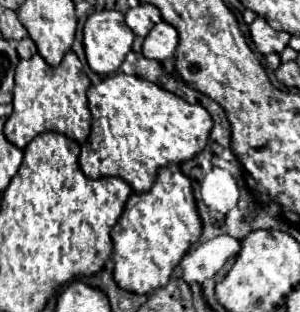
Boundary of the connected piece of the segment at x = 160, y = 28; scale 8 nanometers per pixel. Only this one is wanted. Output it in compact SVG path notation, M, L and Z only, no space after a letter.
M161 21L159 25L155 25L149 35L145 37L145 43L143 43L143 55L147 59L155 59L155 61L163 61L167 57L171 57L177 49L177 41L179 41L179 35L177 35L177 29L171 27L169 23Z

